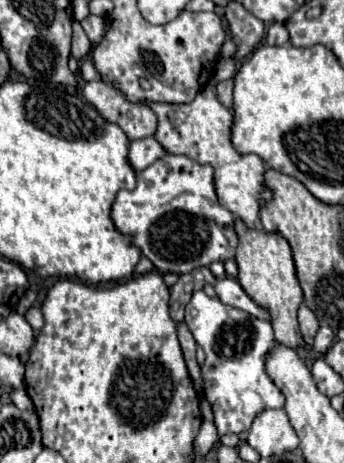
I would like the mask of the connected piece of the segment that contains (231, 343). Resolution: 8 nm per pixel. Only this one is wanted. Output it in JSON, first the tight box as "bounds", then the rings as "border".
{"bounds":[184,290,284,438],"border":[[[202,290],[194,292],[192,300],[186,304],[184,322],[190,328],[196,344],[206,352],[206,362],[202,366],[204,396],[214,410],[214,424],[220,438],[250,430],[252,420],[260,412],[284,406],[282,392],[264,370],[266,354],[274,346],[270,322],[226,306],[218,298],[206,296]]]}

